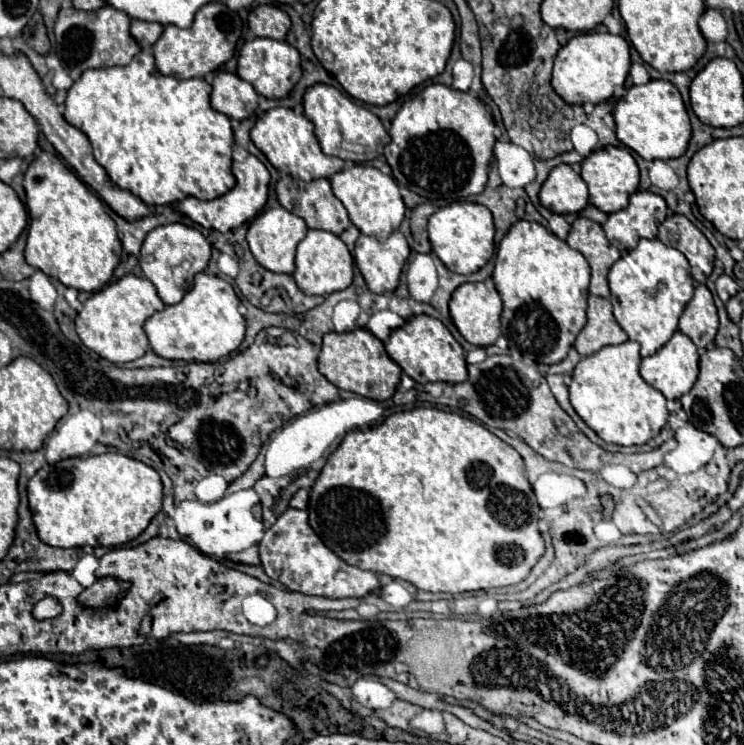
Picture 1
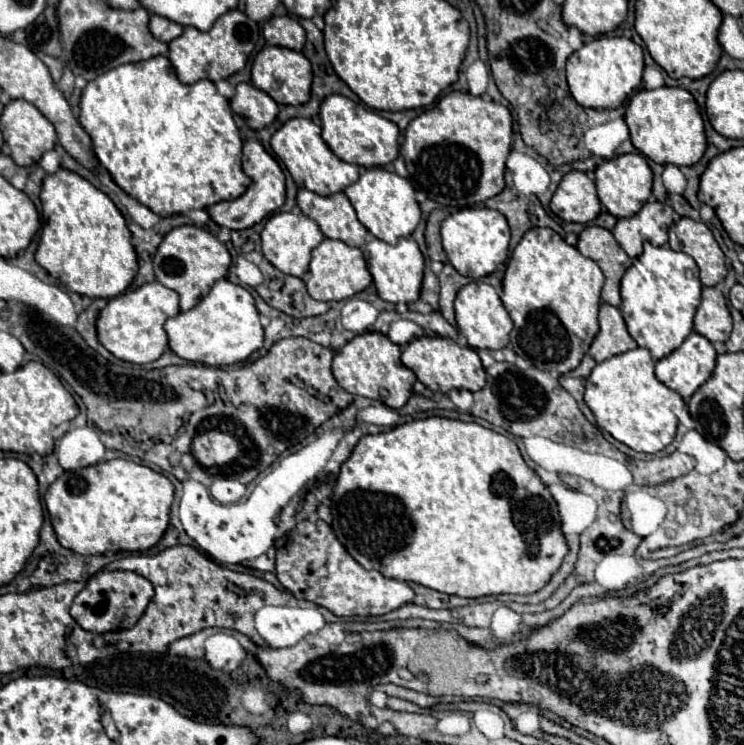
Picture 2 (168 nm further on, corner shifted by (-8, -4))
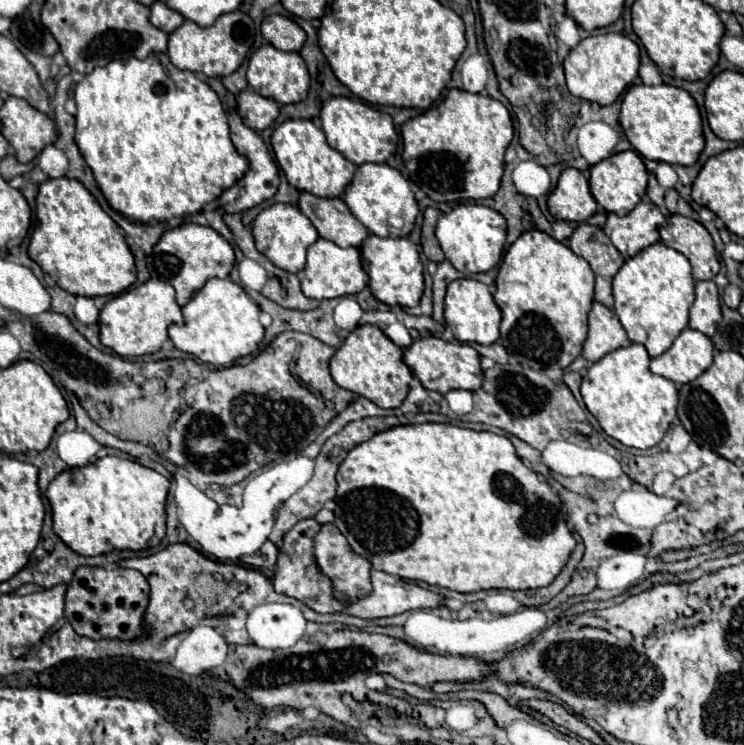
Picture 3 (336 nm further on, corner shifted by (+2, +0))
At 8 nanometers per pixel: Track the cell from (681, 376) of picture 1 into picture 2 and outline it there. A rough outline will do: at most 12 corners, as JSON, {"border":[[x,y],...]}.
{"border":[[692,333],[656,363],[656,377],[688,401],[712,375],[714,345]]}

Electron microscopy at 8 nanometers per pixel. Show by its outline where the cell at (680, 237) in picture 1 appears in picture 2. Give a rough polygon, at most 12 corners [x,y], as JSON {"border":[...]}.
{"border":[[682,217],[668,245],[690,255],[700,281],[724,281],[726,257],[712,231]]}

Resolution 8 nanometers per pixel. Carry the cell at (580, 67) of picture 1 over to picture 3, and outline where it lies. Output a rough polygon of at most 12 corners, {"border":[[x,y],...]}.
{"border":[[582,39],[564,59],[568,91],[612,105],[636,79],[638,45]]}

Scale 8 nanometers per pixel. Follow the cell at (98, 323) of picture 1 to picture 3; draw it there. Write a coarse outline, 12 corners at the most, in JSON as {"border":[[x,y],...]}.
{"border":[[146,283],[100,311],[100,343],[156,353],[182,323],[174,287]]}

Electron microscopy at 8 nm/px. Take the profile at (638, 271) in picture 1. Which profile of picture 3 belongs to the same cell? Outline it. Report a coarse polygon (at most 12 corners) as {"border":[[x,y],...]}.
{"border":[[662,243],[626,259],[614,313],[662,355],[688,327],[694,277]]}

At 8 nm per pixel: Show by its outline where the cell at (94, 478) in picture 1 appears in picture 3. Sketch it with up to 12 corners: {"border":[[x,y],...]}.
{"border":[[102,457],[56,475],[54,533],[76,553],[156,547],[170,481]]}

